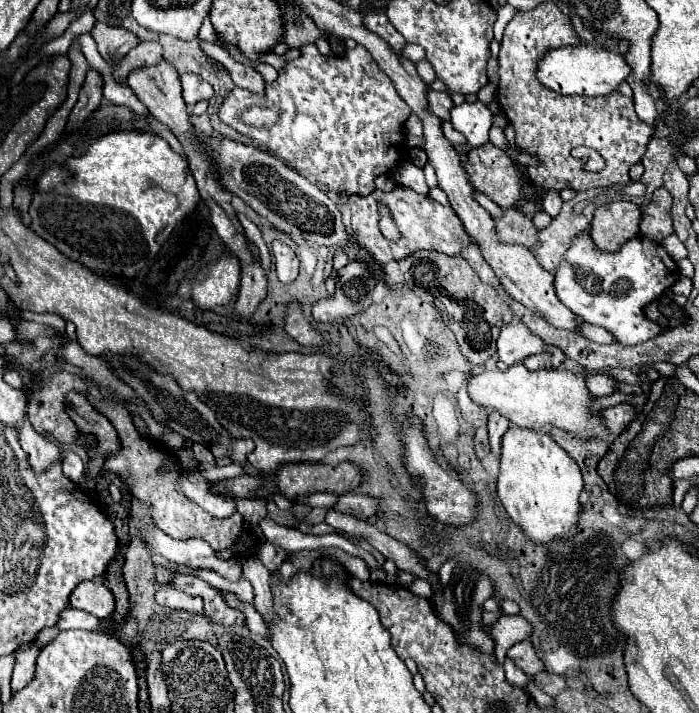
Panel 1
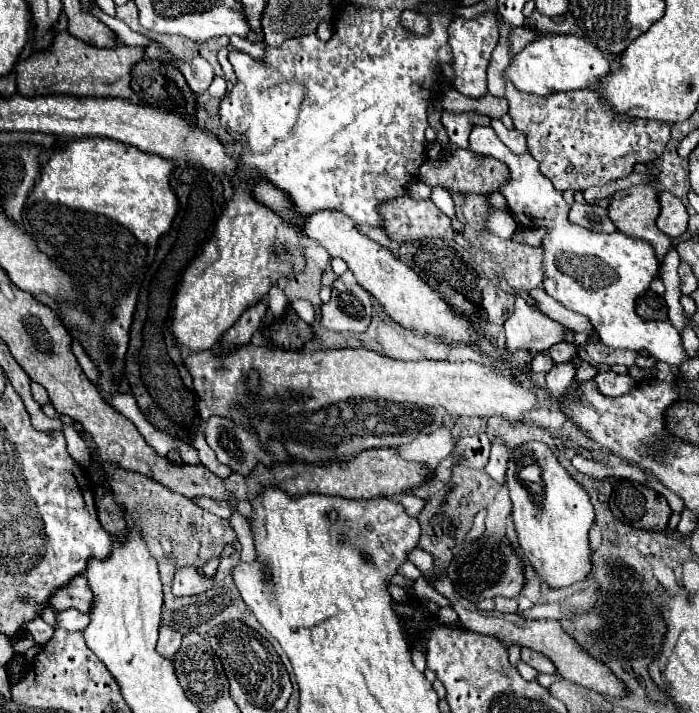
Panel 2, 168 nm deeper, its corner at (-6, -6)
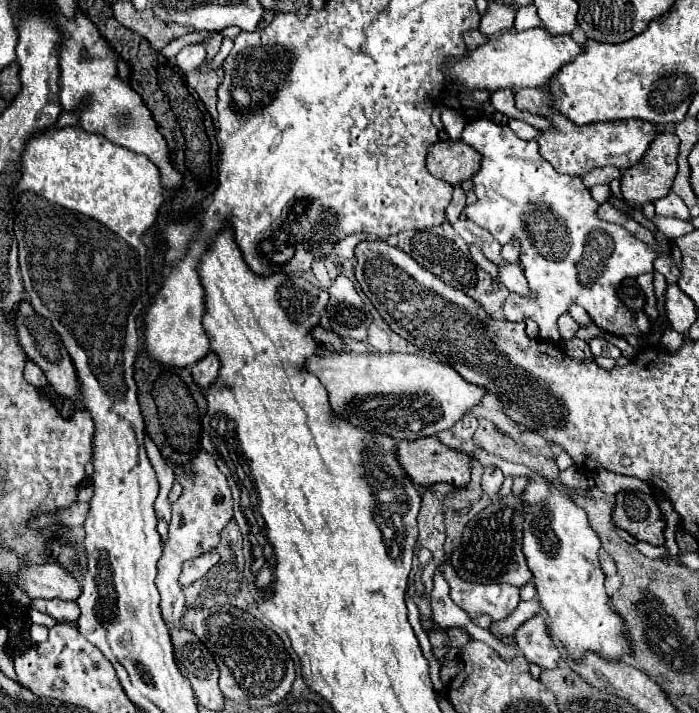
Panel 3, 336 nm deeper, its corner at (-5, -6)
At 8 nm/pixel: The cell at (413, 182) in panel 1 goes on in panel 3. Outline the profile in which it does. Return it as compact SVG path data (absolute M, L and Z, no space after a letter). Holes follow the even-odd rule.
M474 119L472 123L468 123L468 125L464 127L464 131L462 131L462 141L464 141L466 145L470 145L472 149L476 149L476 151L482 155L480 169L474 173L476 203L464 209L464 211L466 211L466 217L468 217L470 221L478 223L480 227L488 229L498 243L510 243L510 241L514 241L514 239L520 241L520 265L522 265L524 275L526 275L526 279L528 279L528 287L530 287L530 291L534 293L532 297L522 297L522 295L518 295L518 293L510 293L508 299L504 301L504 315L506 315L506 319L508 319L508 321L524 321L524 317L532 317L532 319L538 323L538 327L540 327L540 337L546 339L546 341L556 341L556 321L558 321L558 317L560 317L562 313L566 313L572 303L576 303L576 305L584 307L586 313L590 315L590 319L592 319L600 329L604 329L604 331L608 331L608 333L614 333L614 335L620 335L620 337L626 337L626 335L646 335L646 333L650 331L650 319L648 319L648 315L638 315L638 319L634 319L632 311L626 309L626 307L620 303L620 299L616 297L616 287L618 287L620 281L626 279L626 277L638 277L638 275L642 275L642 273L652 273L652 269L654 269L654 267L652 267L654 259L656 259L658 255L666 255L668 243L656 241L656 245L650 247L650 245L646 245L644 241L636 239L636 237L634 237L628 229L624 229L622 225L618 225L618 223L608 223L608 221L600 221L598 215L596 215L598 203L592 199L592 195L590 195L590 191L586 189L586 185L582 185L582 179L556 173L556 169L540 155L540 151L538 151L538 141L524 141L524 139L520 139L508 125L498 125L498 123L488 121L488 119Z

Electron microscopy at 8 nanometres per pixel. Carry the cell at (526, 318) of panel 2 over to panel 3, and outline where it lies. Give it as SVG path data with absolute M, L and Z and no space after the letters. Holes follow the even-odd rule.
M564 313L564 315L558 319L558 327L560 327L562 339L572 339L572 337L576 335L576 331L580 329L580 323L576 323L568 313Z

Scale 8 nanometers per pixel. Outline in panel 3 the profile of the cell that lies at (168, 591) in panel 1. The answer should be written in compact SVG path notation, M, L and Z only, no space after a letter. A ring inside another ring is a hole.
M210 551L210 553L204 553L202 557L196 557L196 559L190 559L186 561L184 569L182 569L182 575L180 575L180 583L182 585L190 585L194 581L198 581L200 577L204 577L212 565L218 563L218 553L216 551Z

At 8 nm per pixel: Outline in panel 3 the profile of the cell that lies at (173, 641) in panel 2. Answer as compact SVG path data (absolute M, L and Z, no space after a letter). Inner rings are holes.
M200 451L190 463L186 465L172 465L176 481L182 485L182 495L178 501L174 501L172 517L168 525L168 539L162 547L162 557L158 559L158 577L156 587L160 591L160 609L164 621L172 623L178 621L186 609L186 599L182 593L182 587L178 583L182 565L188 559L200 557L204 551L214 549L220 543L220 531L228 525L232 519L232 493L228 487L228 481L224 473L216 467L216 461L210 457L210 453Z

